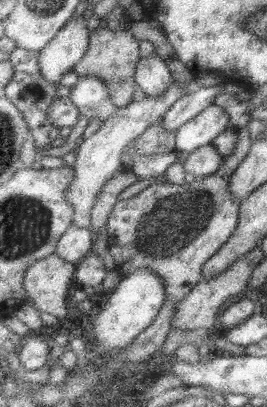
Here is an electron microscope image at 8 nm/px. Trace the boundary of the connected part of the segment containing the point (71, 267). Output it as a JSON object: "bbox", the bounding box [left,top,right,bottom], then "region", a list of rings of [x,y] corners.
{"bbox":[24,253,77,321],"region":[[[57,253],[31,266],[24,285],[35,307],[62,321],[71,307],[69,294],[76,271],[77,264],[63,260]]]}

